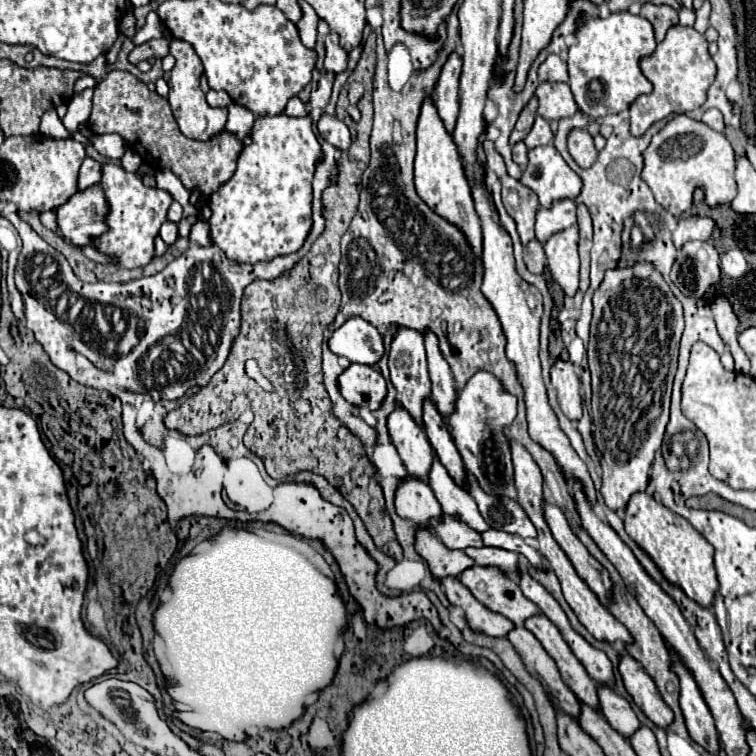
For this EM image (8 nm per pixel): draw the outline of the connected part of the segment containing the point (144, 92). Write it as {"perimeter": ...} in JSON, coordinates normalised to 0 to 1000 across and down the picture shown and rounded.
{"perimeter":[[[146,94],[124,115],[124,142],[116,157],[116,171],[127,179],[156,176],[172,197],[177,197],[204,224],[228,224],[249,253],[262,247],[270,261],[280,258],[296,245],[312,224],[312,210],[320,200],[320,189],[302,173],[283,179],[275,187],[257,187],[238,176],[228,152],[225,136],[206,120],[198,120],[193,110],[183,107],[169,94]]]}

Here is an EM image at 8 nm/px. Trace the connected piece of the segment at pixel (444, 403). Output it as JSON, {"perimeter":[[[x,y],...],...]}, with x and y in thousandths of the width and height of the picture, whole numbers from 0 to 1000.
{"perimeter":[[[563,438],[561,454],[563,454],[563,467],[566,467],[566,491],[569,491],[569,501],[571,501],[571,530],[579,541],[579,546],[585,549],[587,560],[593,562],[593,554],[601,546],[601,533],[603,533],[598,491],[595,491],[593,480],[587,480],[587,472],[582,470],[577,443]]]}

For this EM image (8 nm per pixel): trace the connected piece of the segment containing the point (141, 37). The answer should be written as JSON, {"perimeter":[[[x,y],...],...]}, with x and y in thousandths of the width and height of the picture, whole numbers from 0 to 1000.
{"perimeter":[[[198,15],[193,22],[193,33],[180,44],[180,49],[175,54],[177,54],[177,60],[185,60],[200,52],[213,50],[217,46],[214,41],[217,38],[214,38],[212,22],[205,15]]]}

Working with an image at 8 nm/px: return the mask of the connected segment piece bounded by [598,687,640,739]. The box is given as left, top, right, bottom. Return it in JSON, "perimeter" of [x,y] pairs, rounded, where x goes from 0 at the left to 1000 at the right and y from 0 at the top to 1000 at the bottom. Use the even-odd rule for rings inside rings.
{"perimeter":[[[791,909],[794,919],[794,933],[796,933],[796,946],[802,954],[825,975],[836,975],[847,964],[847,954],[841,943],[836,940],[833,930],[820,922],[810,909]]]}

